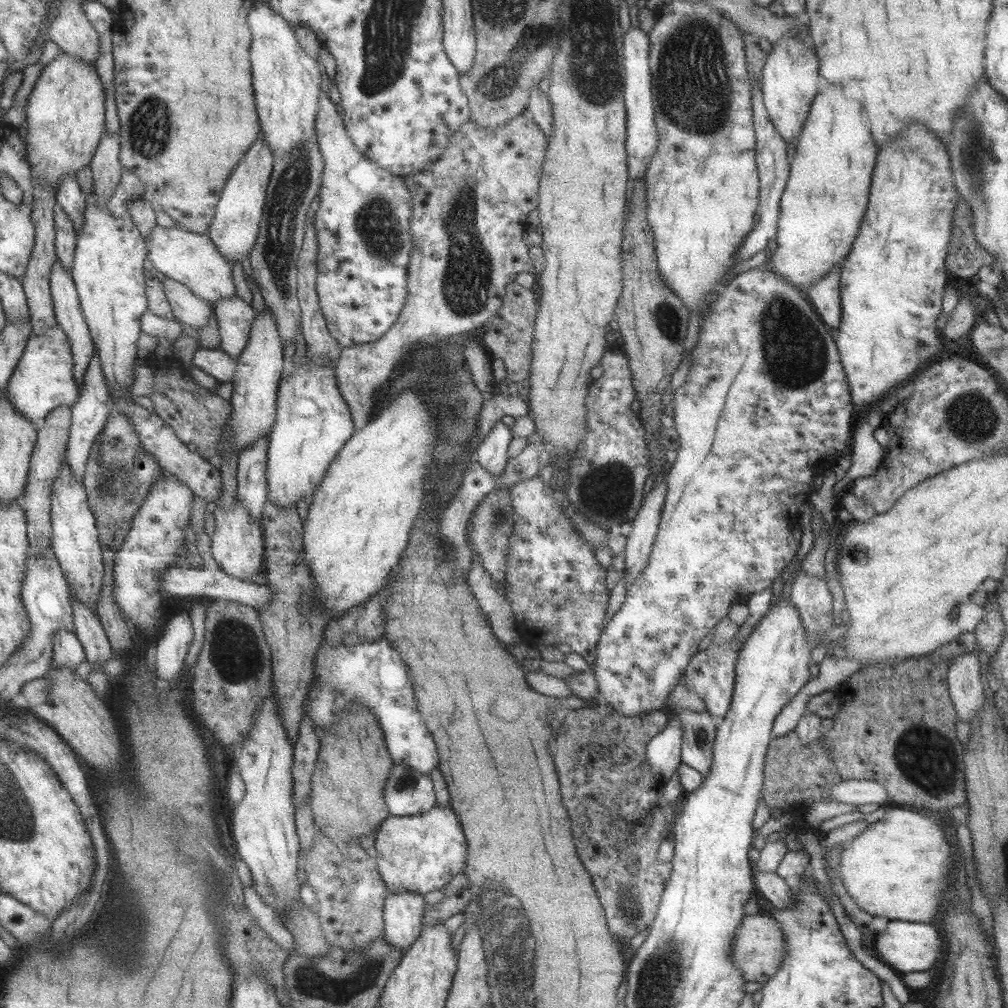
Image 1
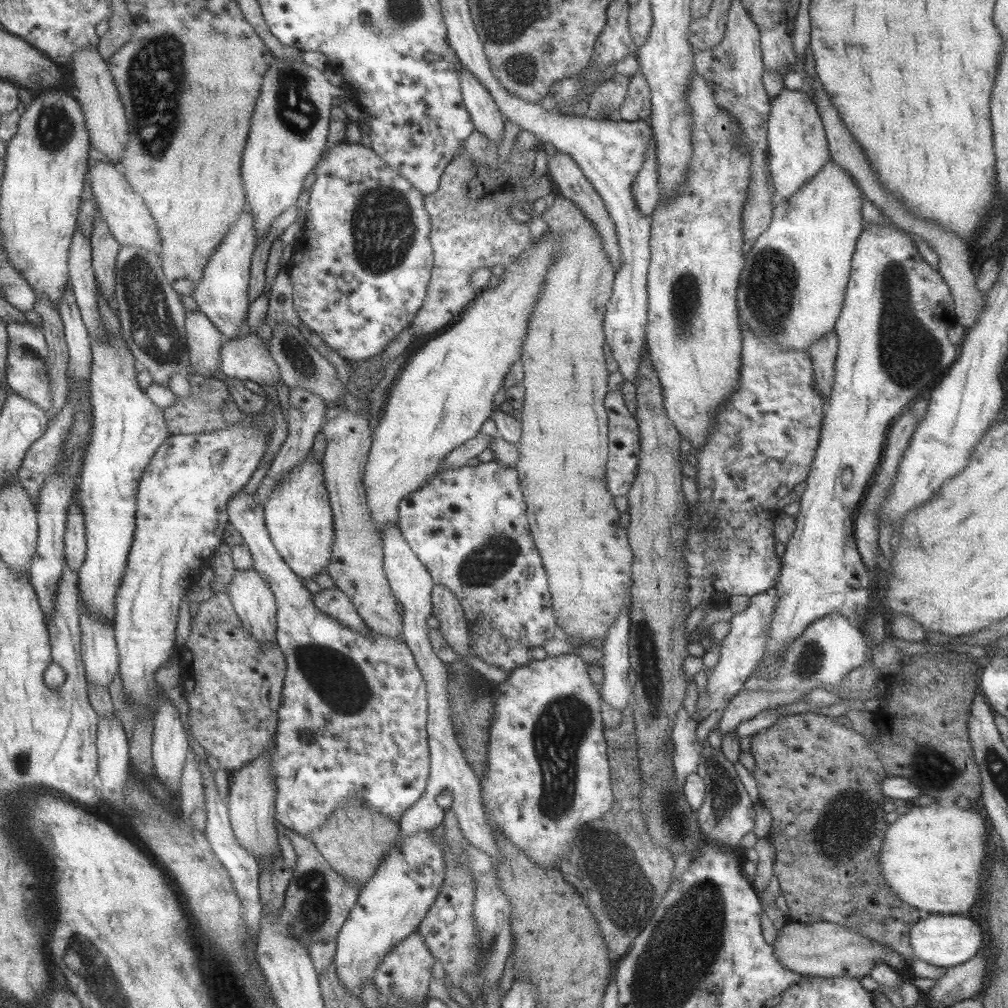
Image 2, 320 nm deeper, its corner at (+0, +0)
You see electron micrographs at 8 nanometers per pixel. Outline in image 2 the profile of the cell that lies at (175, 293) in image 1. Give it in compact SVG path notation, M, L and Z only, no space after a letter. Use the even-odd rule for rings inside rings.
M186 311L184 327L188 364L195 374L213 376L213 372L220 370L223 335L201 311Z

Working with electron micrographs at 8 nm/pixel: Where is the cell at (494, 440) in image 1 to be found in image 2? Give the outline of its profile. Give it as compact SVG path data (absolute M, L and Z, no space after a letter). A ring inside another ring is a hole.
M499 462L479 463L475 466L464 465L461 469L441 471L432 476L432 479L421 485L416 491L410 492L407 496L402 496L397 505L397 525L403 540L410 546L415 556L427 569L434 584L444 586L449 592L455 595L464 612L468 637L467 643L470 654L477 656L479 660L488 665L495 666L509 674L515 668L527 665L531 658L527 651L531 646L542 646L558 630L555 622L555 615L551 606L550 592L545 569L542 565L541 557L535 548L530 536L529 524L526 517L526 504L523 500L522 490L519 486L518 474L515 468L501 467Z

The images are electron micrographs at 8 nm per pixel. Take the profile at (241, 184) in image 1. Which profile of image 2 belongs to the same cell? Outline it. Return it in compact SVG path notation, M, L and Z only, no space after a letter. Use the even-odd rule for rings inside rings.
M245 208L240 218L227 231L221 244L208 258L208 263L192 294L199 311L215 325L215 328L218 328L225 341L240 334L241 325L250 315L248 310L250 260L257 244L252 224L252 216L248 208Z

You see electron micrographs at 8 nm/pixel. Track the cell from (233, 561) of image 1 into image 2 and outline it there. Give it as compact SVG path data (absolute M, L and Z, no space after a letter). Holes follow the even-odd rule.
M253 570L235 574L225 592L235 614L260 648L276 643L276 602L269 585Z

